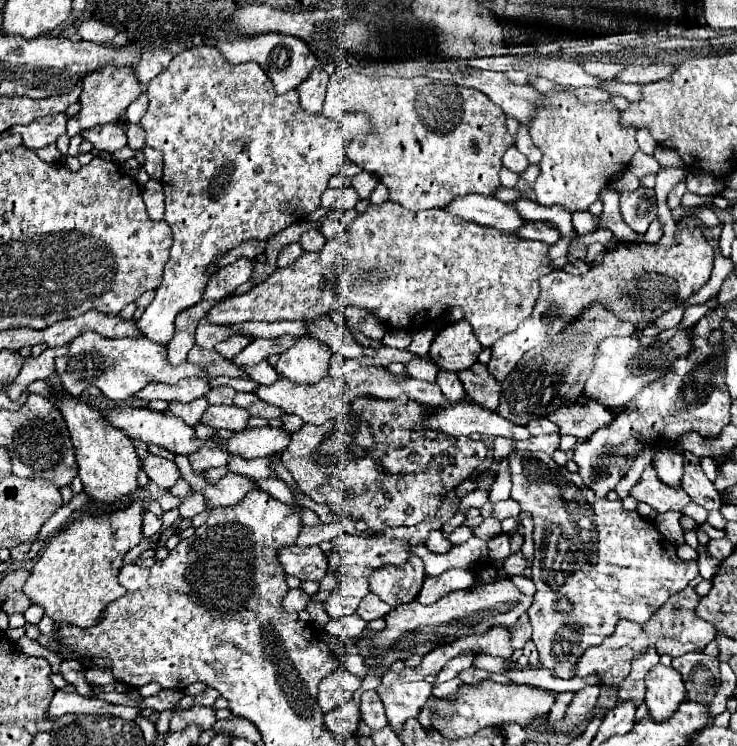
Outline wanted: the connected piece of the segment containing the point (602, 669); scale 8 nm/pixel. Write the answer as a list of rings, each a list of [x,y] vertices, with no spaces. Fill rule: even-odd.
[[[687,586],[681,594],[671,596],[663,604],[663,608],[653,614],[653,618],[647,624],[619,620],[615,626],[615,632],[611,636],[607,636],[603,640],[603,644],[585,650],[581,660],[577,660],[577,668],[573,668],[573,676],[579,676],[579,678],[595,676],[601,680],[599,688],[611,688],[611,686],[621,684],[621,680],[625,680],[625,676],[629,674],[631,662],[637,656],[641,656],[641,652],[645,652],[645,648],[649,648],[649,644],[653,644],[657,648],[659,656],[669,654],[671,658],[677,658],[685,652],[701,652],[711,640],[715,640],[717,634],[713,632],[713,626],[709,622],[695,616],[697,602],[699,602],[699,596],[695,594],[695,590],[691,586]]]

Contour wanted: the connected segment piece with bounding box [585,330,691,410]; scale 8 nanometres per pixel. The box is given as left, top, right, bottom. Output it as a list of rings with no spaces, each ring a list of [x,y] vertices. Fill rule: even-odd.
[[[683,330],[683,334],[687,336],[687,340],[679,340],[679,332],[669,340],[669,346],[649,346],[643,344],[639,340],[621,340],[621,338],[611,338],[611,340],[603,340],[595,352],[595,362],[593,362],[593,372],[589,376],[589,380],[585,382],[585,394],[595,398],[597,402],[601,402],[607,410],[619,410],[625,408],[625,404],[629,400],[633,400],[633,396],[637,394],[637,390],[647,388],[649,384],[653,384],[653,380],[661,378],[661,372],[665,372],[665,368],[669,368],[669,364],[673,364],[673,360],[677,360],[677,356],[689,356],[689,334],[687,330]]]

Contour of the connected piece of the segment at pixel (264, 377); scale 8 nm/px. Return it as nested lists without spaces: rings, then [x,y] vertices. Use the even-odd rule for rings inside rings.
[[[267,360],[251,366],[251,368],[245,368],[245,372],[251,376],[251,380],[255,380],[257,384],[273,384],[277,380],[277,372],[273,366],[269,366]]]

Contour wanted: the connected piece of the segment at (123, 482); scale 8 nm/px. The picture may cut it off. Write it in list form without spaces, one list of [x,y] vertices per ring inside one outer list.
[[[59,394],[53,398],[53,404],[61,410],[65,424],[71,434],[71,442],[75,446],[75,458],[79,464],[79,478],[83,482],[85,494],[101,506],[115,504],[125,498],[133,498],[133,494],[139,488],[137,474],[139,474],[139,458],[135,454],[135,448],[129,440],[129,436],[107,424],[101,412],[97,408],[87,406],[79,398],[73,398],[69,394]]]

